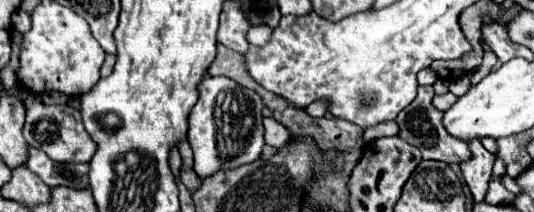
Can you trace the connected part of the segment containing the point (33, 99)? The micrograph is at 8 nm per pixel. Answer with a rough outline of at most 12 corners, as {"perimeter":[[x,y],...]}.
{"perimeter":[[24,99],[24,139],[52,161],[88,163],[96,151],[80,113]]}

